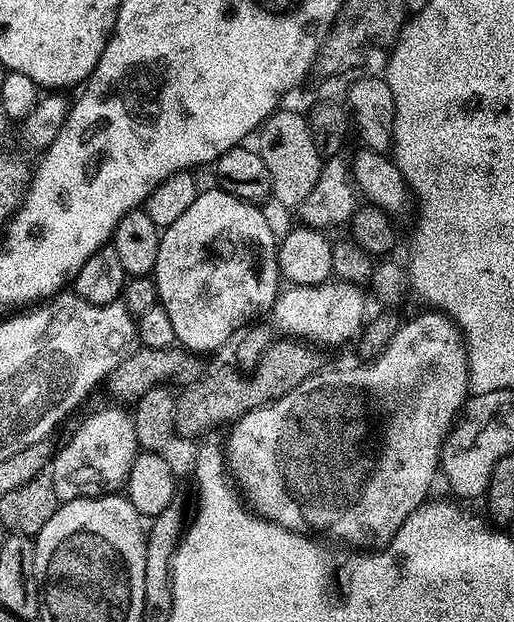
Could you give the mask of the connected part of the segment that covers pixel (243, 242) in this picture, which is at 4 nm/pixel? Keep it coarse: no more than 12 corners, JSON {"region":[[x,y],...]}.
{"region":[[201,190],[154,272],[176,343],[216,351],[271,312],[278,235]]}

